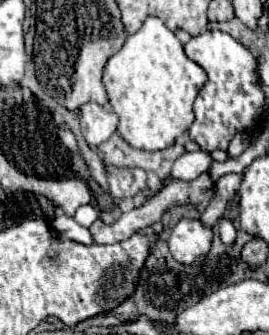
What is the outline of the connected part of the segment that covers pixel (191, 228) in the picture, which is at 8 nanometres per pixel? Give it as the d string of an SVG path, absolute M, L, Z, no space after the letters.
M180 220L170 234L170 252L180 264L194 264L204 258L212 246L212 230L204 228L200 220Z

